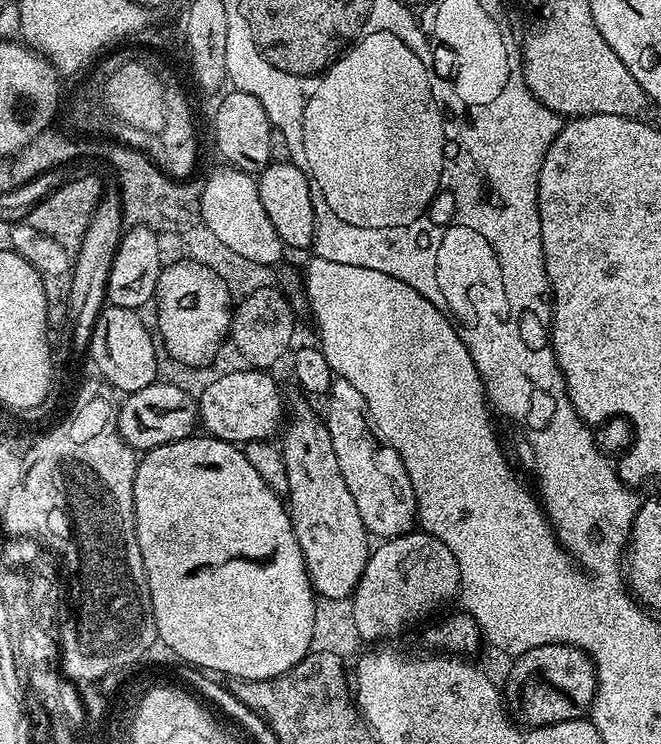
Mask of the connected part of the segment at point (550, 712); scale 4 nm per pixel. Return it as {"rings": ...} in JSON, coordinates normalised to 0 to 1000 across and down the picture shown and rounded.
{"rings":[[[821,866],[773,888],[769,915],[759,919],[764,948],[779,972],[799,978],[880,968],[902,937],[902,897],[879,871],[861,866]]]}

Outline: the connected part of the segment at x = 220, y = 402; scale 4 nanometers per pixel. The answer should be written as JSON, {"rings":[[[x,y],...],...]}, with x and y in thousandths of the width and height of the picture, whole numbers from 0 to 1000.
{"rings":[[[380,492],[374,493],[368,500],[354,500],[345,501],[339,507],[331,508],[327,513],[318,513],[315,519],[312,519],[310,524],[306,526],[306,530],[300,535],[300,565],[306,571],[307,579],[313,582],[316,586],[327,587],[328,591],[340,591],[345,597],[354,597],[359,599],[368,599],[375,597],[381,591],[411,591],[413,587],[425,579],[427,566],[433,559],[433,538],[430,543],[430,538],[424,534],[424,522],[418,517],[418,511],[411,507],[413,501],[405,497],[389,497]]]}

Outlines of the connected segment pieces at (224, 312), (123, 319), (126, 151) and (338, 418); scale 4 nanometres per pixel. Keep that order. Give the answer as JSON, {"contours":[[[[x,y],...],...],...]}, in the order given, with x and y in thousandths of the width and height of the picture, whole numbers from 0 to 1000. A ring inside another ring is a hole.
{"contours":[[[[278,349],[247,356],[239,374],[233,407],[239,422],[234,445],[239,448],[239,457],[247,472],[262,478],[269,487],[280,488],[281,492],[313,492],[324,484],[340,457],[346,456],[354,399],[348,395],[348,390],[342,390],[342,379],[336,379],[336,374],[330,374],[330,368],[318,363],[318,358],[303,355],[298,349]]],[[[171,409],[153,414],[139,445],[138,473],[147,497],[182,526],[182,530],[198,530],[238,515],[239,462],[204,414],[186,414]]],[[[157,191],[151,210],[175,230],[189,302],[230,308],[234,302],[271,304],[301,292],[303,253],[290,245],[262,242],[221,206],[188,194]]],[[[504,509],[493,534],[496,555],[489,555],[489,569],[496,571],[499,594],[505,599],[505,616],[511,616],[511,632],[517,632],[517,644],[523,647],[523,659],[536,668],[536,680],[542,680],[542,691],[554,707],[558,722],[589,723],[611,720],[632,704],[629,691],[629,665],[620,648],[620,637],[614,637],[614,626],[608,616],[602,616],[602,605],[596,605],[569,581],[566,562],[560,562],[560,546],[554,546],[554,535],[530,513]]]]}

